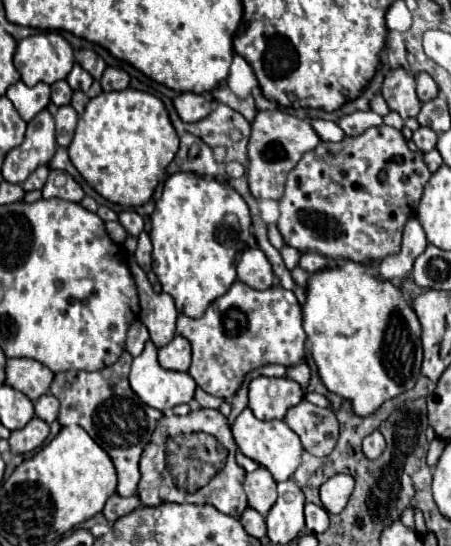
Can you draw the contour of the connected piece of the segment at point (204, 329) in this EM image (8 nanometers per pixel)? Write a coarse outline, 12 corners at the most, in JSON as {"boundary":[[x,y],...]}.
{"boundary":[[241,281],[177,317],[189,375],[229,399],[265,361],[305,357],[293,291]]}

